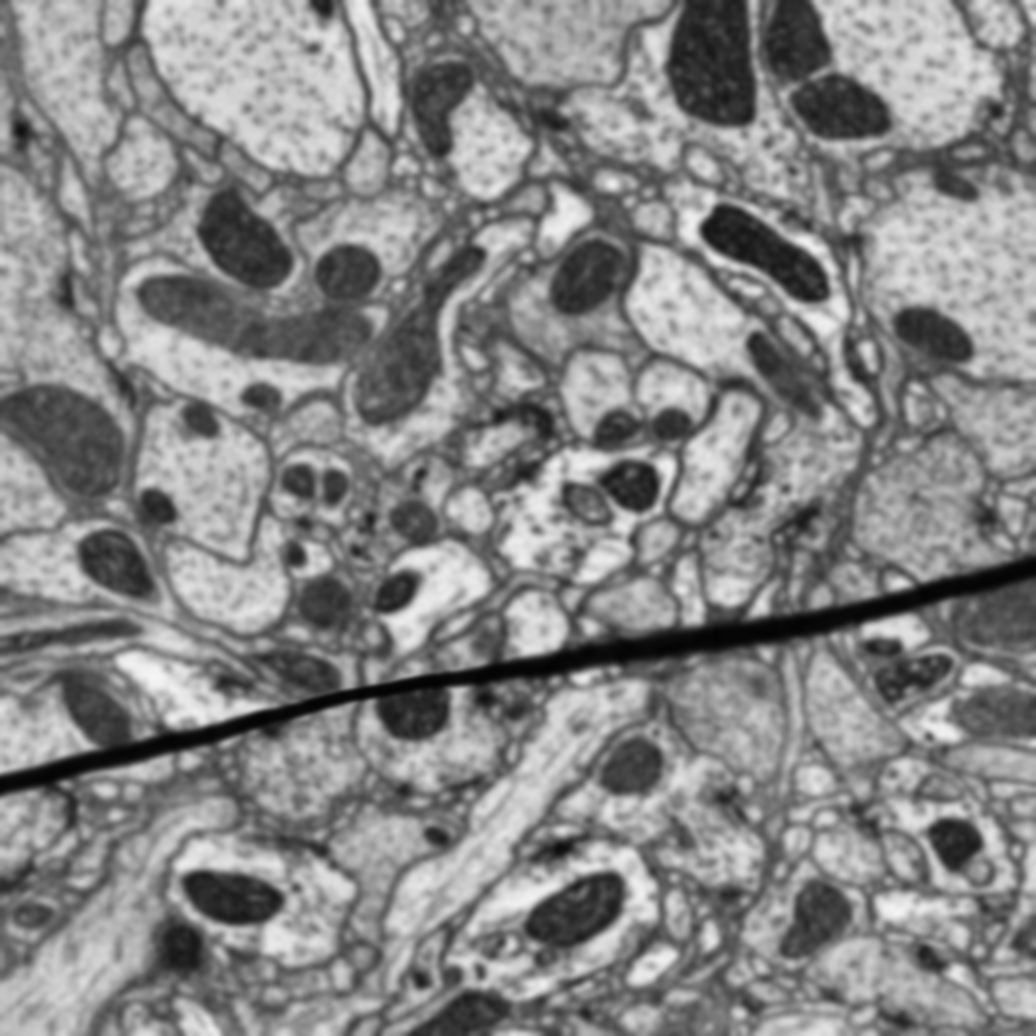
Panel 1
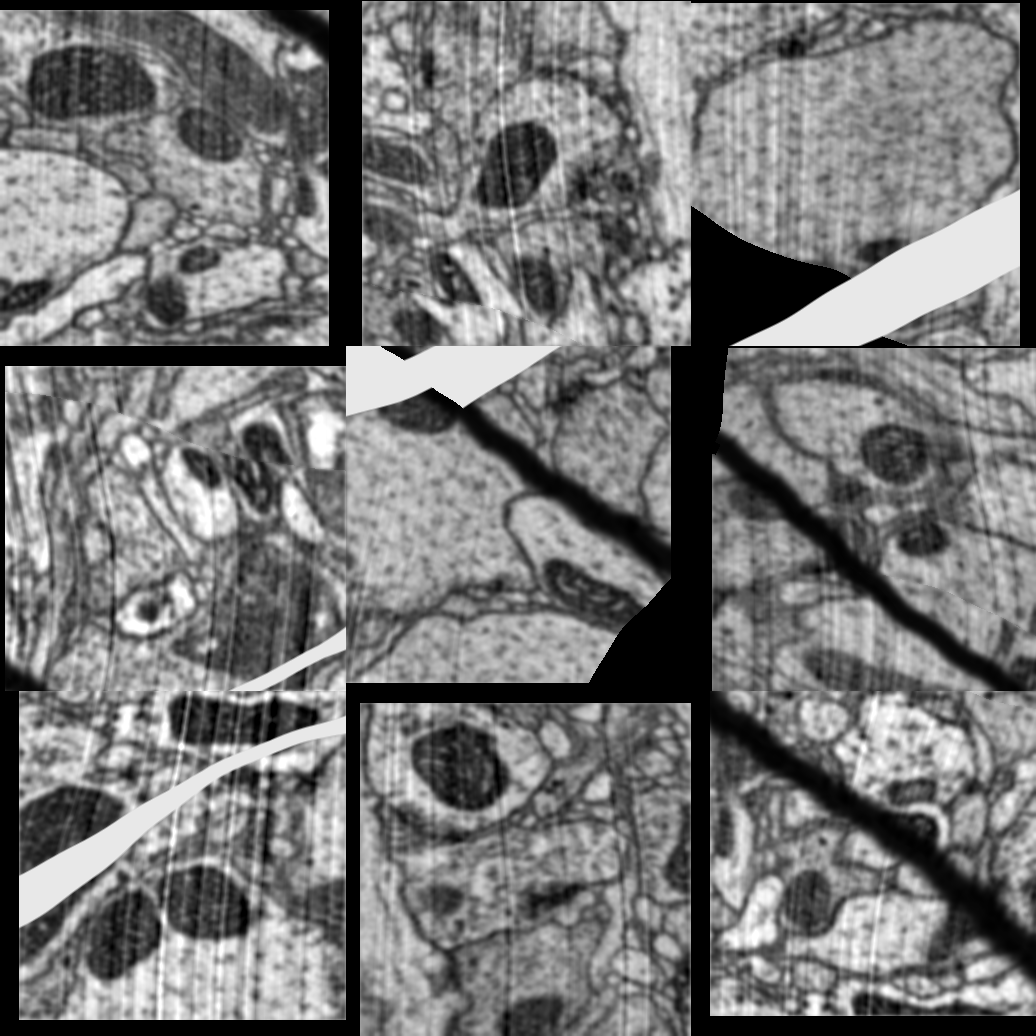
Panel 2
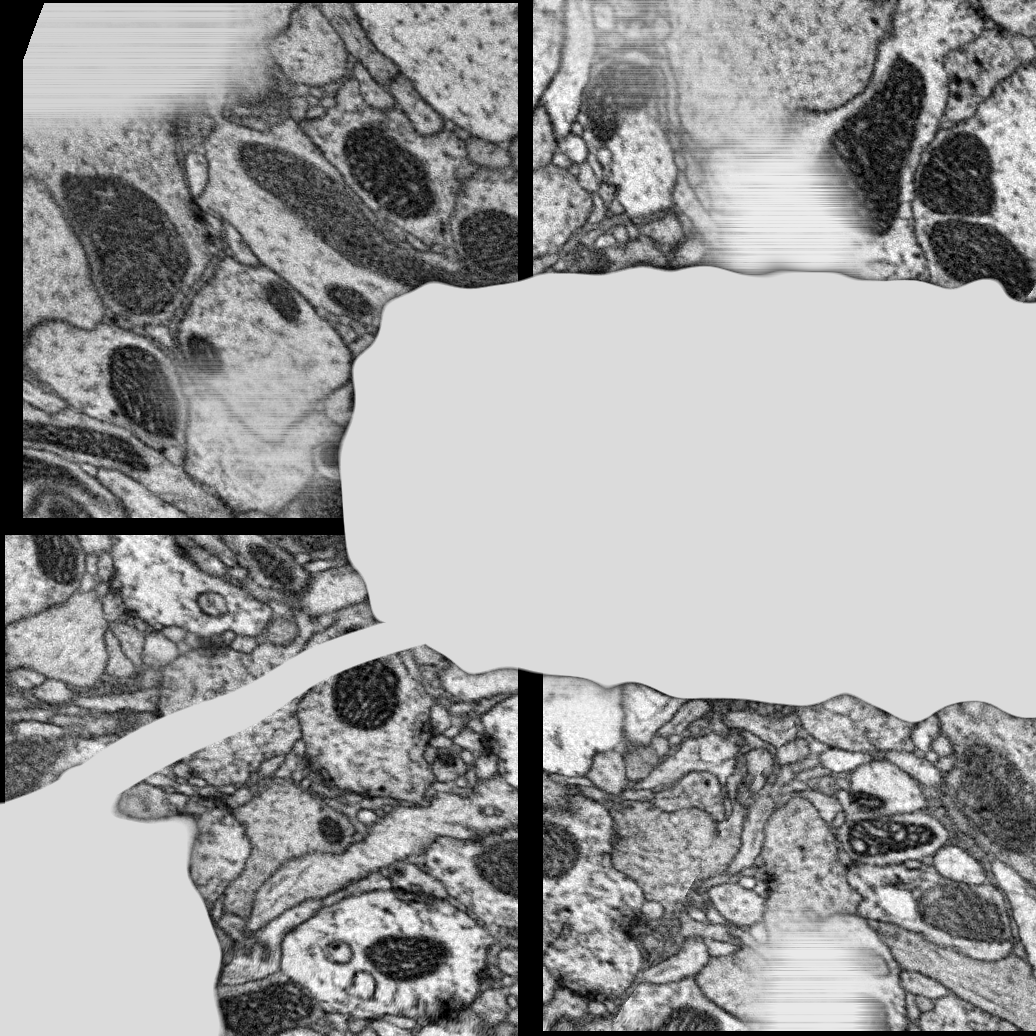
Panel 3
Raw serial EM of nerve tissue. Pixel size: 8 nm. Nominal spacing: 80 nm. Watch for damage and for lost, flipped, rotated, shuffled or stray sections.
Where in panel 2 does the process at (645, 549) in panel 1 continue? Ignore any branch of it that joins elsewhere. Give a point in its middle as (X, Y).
(970, 816)

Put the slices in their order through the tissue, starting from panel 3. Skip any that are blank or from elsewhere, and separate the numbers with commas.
3, 1, 2

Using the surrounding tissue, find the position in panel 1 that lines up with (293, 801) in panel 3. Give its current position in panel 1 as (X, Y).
(386, 825)

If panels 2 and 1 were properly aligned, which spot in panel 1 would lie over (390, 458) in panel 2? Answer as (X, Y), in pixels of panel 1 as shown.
(935, 281)

